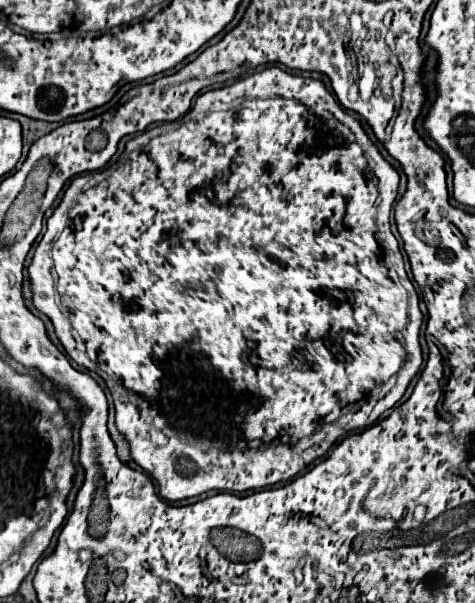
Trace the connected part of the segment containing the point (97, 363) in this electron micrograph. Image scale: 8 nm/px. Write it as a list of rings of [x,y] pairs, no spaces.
[[[269,67],[263,69],[259,73],[253,73],[241,81],[235,81],[231,85],[219,87],[219,89],[211,89],[201,93],[195,99],[195,105],[191,111],[187,111],[183,117],[179,117],[173,123],[165,123],[159,125],[155,129],[149,129],[145,133],[141,133],[139,137],[131,139],[125,147],[125,153],[119,157],[119,161],[111,167],[105,167],[97,173],[89,173],[89,175],[78,175],[73,180],[64,196],[59,201],[57,209],[53,211],[53,215],[47,221],[47,231],[43,235],[43,239],[39,241],[35,255],[33,255],[33,263],[29,265],[29,279],[31,279],[31,291],[33,291],[33,307],[47,315],[55,327],[55,335],[59,337],[61,345],[65,347],[67,355],[81,367],[85,367],[87,371],[97,373],[105,385],[111,391],[113,403],[115,403],[115,411],[117,411],[117,429],[123,433],[123,437],[129,443],[131,449],[131,457],[133,461],[147,471],[159,485],[159,495],[167,501],[181,501],[181,499],[189,499],[189,497],[197,497],[205,491],[233,491],[233,493],[241,493],[241,491],[249,491],[249,489],[263,489],[263,487],[271,487],[277,485],[281,481],[291,481],[295,475],[299,475],[307,465],[311,465],[317,457],[325,455],[329,451],[329,447],[339,439],[345,437],[357,429],[367,429],[371,427],[387,409],[391,409],[405,393],[407,385],[411,383],[411,379],[417,375],[419,367],[421,367],[421,345],[420,345],[420,328],[423,323],[423,315],[419,308],[419,296],[409,280],[404,268],[404,261],[401,254],[401,263],[395,263],[395,255],[401,253],[398,241],[395,238],[393,243],[389,243],[387,237],[383,237],[383,233],[379,231],[377,225],[377,217],[379,217],[379,209],[393,209],[395,199],[397,199],[397,191],[399,191],[399,173],[381,157],[381,153],[375,149],[375,145],[369,141],[367,133],[363,131],[359,119],[347,115],[343,111],[343,107],[333,99],[333,95],[325,89],[325,85],[317,79],[305,79],[305,77],[297,77],[291,75],[279,67]]]

